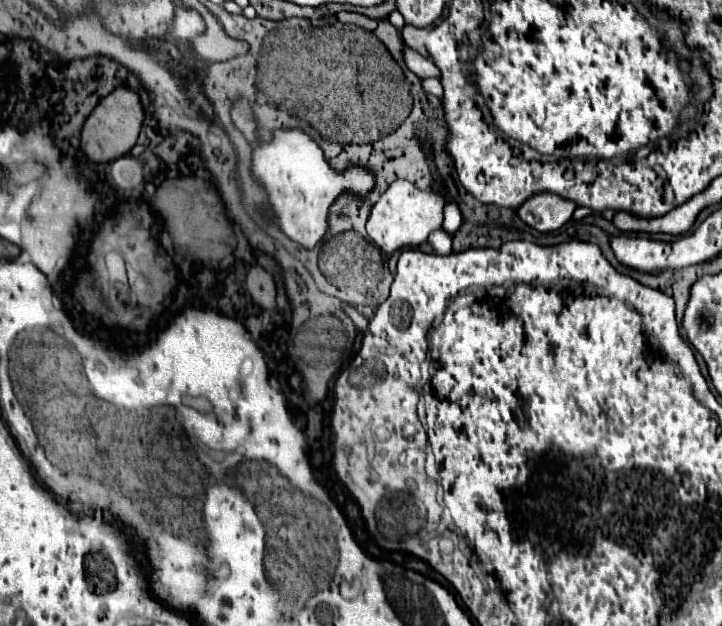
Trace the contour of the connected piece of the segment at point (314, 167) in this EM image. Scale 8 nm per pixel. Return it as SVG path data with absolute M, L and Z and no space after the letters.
M238 101L232 109L234 125L246 135L246 139L254 145L252 153L252 171L256 179L266 187L270 195L270 207L274 215L278 215L280 229L296 243L306 249L322 243L326 235L328 207L342 193L352 191L360 197L368 197L368 191L374 187L374 175L362 167L352 167L342 173L328 167L322 149L302 131L276 131L270 143L256 141L256 121L246 101Z

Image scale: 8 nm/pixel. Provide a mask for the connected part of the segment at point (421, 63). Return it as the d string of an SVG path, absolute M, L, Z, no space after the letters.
M404 45L404 47L402 47L402 55L404 55L406 67L408 67L414 75L418 75L420 79L426 79L426 77L438 77L438 67L436 67L430 59L418 55L414 49L410 49L410 47Z

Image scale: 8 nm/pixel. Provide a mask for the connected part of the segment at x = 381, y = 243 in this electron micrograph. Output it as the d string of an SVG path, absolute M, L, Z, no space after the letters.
M394 181L380 197L378 203L374 203L366 231L370 239L388 255L392 255L400 247L418 247L424 243L430 235L430 231L442 227L442 207L446 203L444 195L436 195L430 191L420 191L412 183Z

